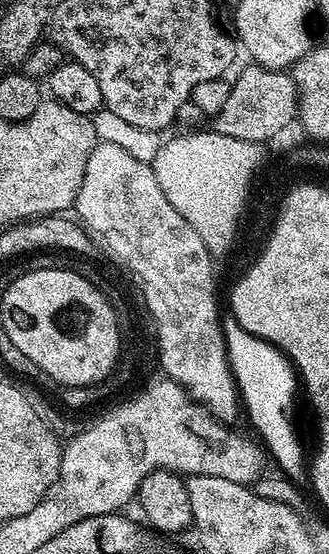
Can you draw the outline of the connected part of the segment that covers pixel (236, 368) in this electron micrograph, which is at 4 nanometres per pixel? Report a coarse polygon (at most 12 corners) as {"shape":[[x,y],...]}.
{"shape":[[221,317],[241,403],[288,479],[306,474],[292,424],[296,370]]}

